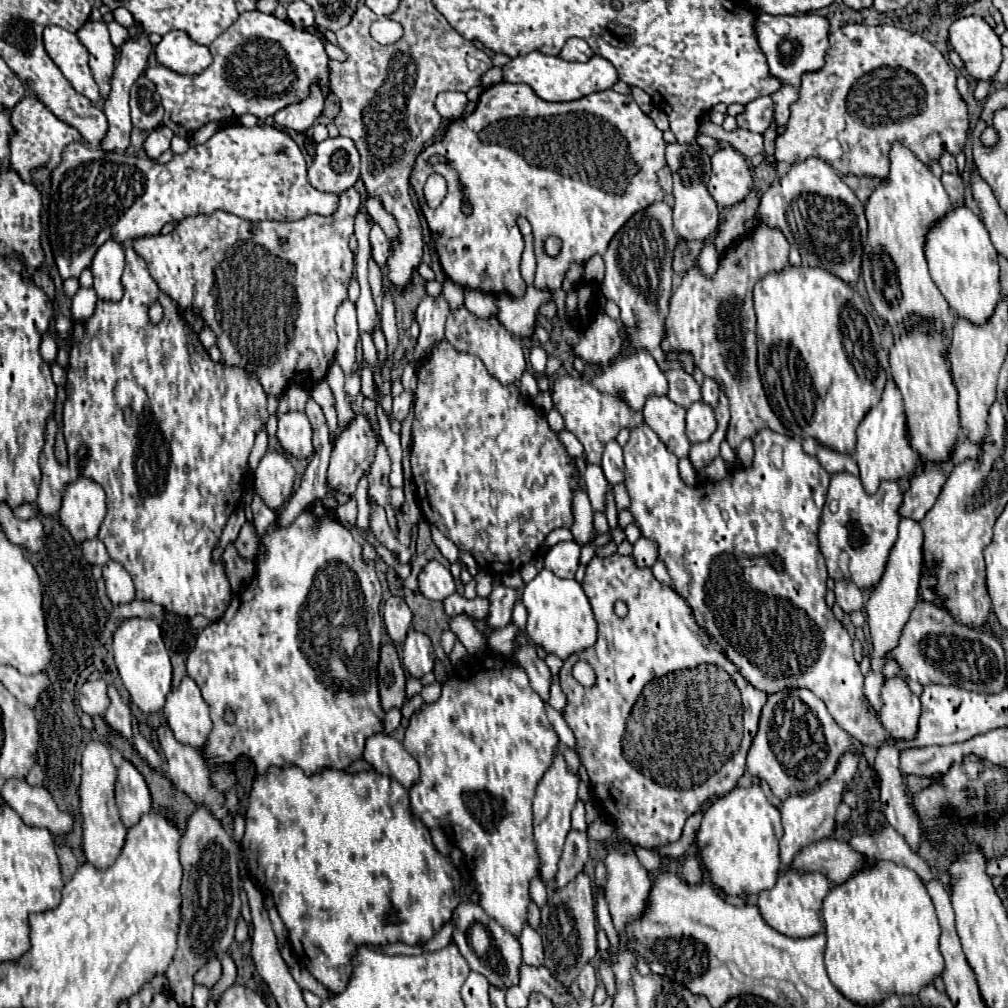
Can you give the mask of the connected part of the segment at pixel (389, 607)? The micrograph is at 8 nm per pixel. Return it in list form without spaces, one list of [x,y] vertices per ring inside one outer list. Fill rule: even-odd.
[[[390,596],[384,602],[382,616],[384,616],[384,624],[386,624],[388,636],[396,644],[404,642],[406,640],[406,634],[408,634],[408,628],[410,628],[410,622],[412,622],[412,612],[406,606],[404,598],[402,596]]]

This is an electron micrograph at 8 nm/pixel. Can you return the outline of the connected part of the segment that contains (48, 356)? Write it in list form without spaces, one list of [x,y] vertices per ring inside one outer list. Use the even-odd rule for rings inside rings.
[[[46,334],[46,336],[42,338],[42,344],[40,344],[40,354],[42,354],[42,358],[44,358],[48,364],[52,364],[52,362],[56,360],[56,354],[58,354],[58,344],[56,344],[56,338],[54,338],[52,334]]]

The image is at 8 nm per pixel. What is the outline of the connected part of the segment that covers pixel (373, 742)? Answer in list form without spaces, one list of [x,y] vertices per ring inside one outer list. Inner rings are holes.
[[[380,732],[366,740],[364,760],[380,774],[396,778],[404,788],[414,786],[420,778],[418,762],[392,736]]]

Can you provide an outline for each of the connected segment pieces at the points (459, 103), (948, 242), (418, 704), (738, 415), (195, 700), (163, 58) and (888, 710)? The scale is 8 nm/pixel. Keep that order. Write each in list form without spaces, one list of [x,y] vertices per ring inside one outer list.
[[[440,92],[436,98],[436,110],[444,120],[456,120],[466,104],[468,98],[462,92]]]
[[[966,206],[950,210],[926,232],[924,254],[932,280],[936,282],[950,308],[960,318],[966,318],[974,324],[986,322],[1000,300],[1000,284],[996,262],[998,252],[994,250],[980,216],[976,216]]]
[[[412,696],[412,698],[406,702],[406,706],[402,706],[402,716],[404,716],[404,718],[410,718],[414,712],[418,712],[418,710],[422,708],[422,704],[424,704],[422,696]]]
[[[760,222],[754,232],[744,236],[734,248],[730,248],[718,262],[718,270],[714,276],[706,276],[700,266],[692,266],[680,286],[674,290],[670,298],[670,312],[664,324],[664,338],[662,338],[662,352],[686,352],[694,358],[696,368],[702,370],[706,378],[714,378],[714,382],[724,388],[726,398],[730,402],[730,426],[726,434],[726,442],[736,450],[744,438],[754,438],[754,434],[762,428],[770,428],[782,436],[792,436],[790,430],[784,428],[784,424],[778,420],[778,416],[772,412],[768,398],[762,388],[762,380],[758,374],[756,366],[756,314],[752,306],[752,288],[754,284],[766,276],[768,272],[782,270],[788,266],[788,252],[790,252],[790,242],[786,242],[786,236],[782,230],[774,230],[774,226],[766,226]]]
[[[184,676],[182,684],[168,694],[164,718],[174,738],[192,748],[202,748],[212,730],[208,706],[190,676]]]
[[[174,30],[162,36],[162,42],[156,46],[156,58],[162,66],[178,74],[198,74],[210,66],[212,54],[208,46],[194,42],[186,32]]]
[[[900,676],[886,680],[882,688],[884,708],[880,712],[882,726],[896,740],[910,740],[918,734],[920,698],[910,692]]]

